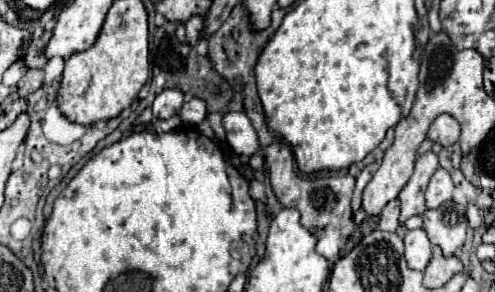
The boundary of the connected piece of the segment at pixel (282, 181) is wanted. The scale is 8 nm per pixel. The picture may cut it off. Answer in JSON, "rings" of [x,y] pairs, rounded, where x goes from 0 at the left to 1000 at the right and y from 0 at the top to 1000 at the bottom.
{"rings":[[[576,483],[547,490],[535,503],[535,558],[543,579],[543,613],[552,661],[572,695],[572,709],[596,709],[608,729],[608,771],[644,805],[640,866],[653,873],[665,901],[685,887],[689,853],[697,846],[705,805],[717,784],[709,750],[709,668],[717,647],[717,606],[709,599],[640,599],[640,606],[612,606],[596,592],[596,551],[588,503]]]}

